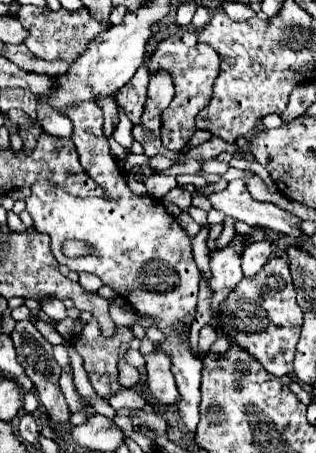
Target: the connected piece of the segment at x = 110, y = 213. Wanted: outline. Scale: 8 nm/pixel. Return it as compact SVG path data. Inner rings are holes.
M79 102L79 106L71 106L71 110L67 110L65 114L71 122L73 122L73 142L77 146L77 154L79 160L85 168L87 174L95 174L95 182L111 196L109 200L103 198L77 198L71 194L65 194L65 190L61 190L59 186L55 186L53 182L35 182L35 186L31 186L31 196L25 200L27 204L27 212L33 218L33 224L37 226L37 232L45 232L51 236L51 252L57 258L59 264L75 270L75 272L91 272L95 276L99 276L103 280L103 284L107 284L109 288L113 288L121 298L125 298L139 314L147 314L151 318L155 318L157 328L161 328L167 334L167 340L163 344L159 344L163 350L167 350L171 354L173 360L173 374L175 374L175 382L177 382L177 390L179 390L179 406L177 412L183 418L183 424L187 426L187 430L191 434L195 434L197 424L199 424L199 402L201 402L201 394L199 394L199 384L201 384L201 360L197 360L191 352L189 352L189 344L185 344L175 332L173 332L173 324L177 320L183 322L193 322L195 318L195 308L197 308L197 290L199 290L199 268L193 260L191 254L191 240L185 234L185 230L179 226L179 222L167 214L165 206L151 198L151 196L137 196L129 190L127 180L123 170L117 166L115 158L109 152L109 142L103 136L103 112L95 102ZM75 238L75 240L85 240L89 246L95 248L95 252L91 256L85 258L67 258L61 252L61 246L65 240Z

